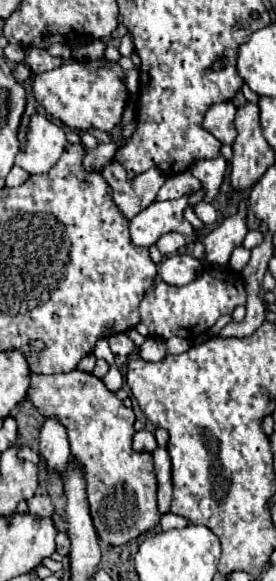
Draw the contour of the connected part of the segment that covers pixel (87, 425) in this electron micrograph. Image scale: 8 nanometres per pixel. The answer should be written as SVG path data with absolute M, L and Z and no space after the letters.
M72 370L68 374L32 374L28 398L42 416L56 416L68 430L72 456L84 462L88 482L88 502L100 540L106 544L126 544L132 538L156 528L160 514L156 508L156 472L150 452L130 452L128 448L106 448L90 438L134 438L134 412L112 394L100 378Z

